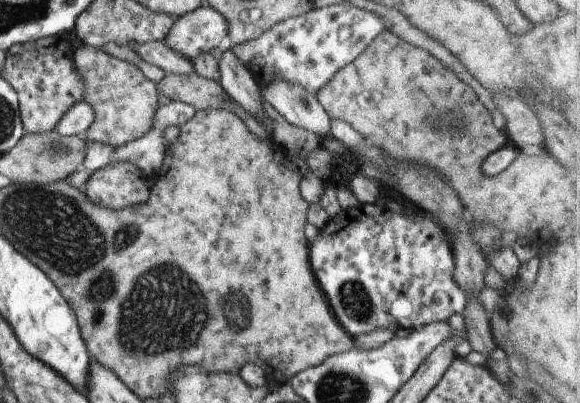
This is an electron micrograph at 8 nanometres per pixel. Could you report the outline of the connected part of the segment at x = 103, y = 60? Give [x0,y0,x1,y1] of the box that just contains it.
[73,44,158,148]

